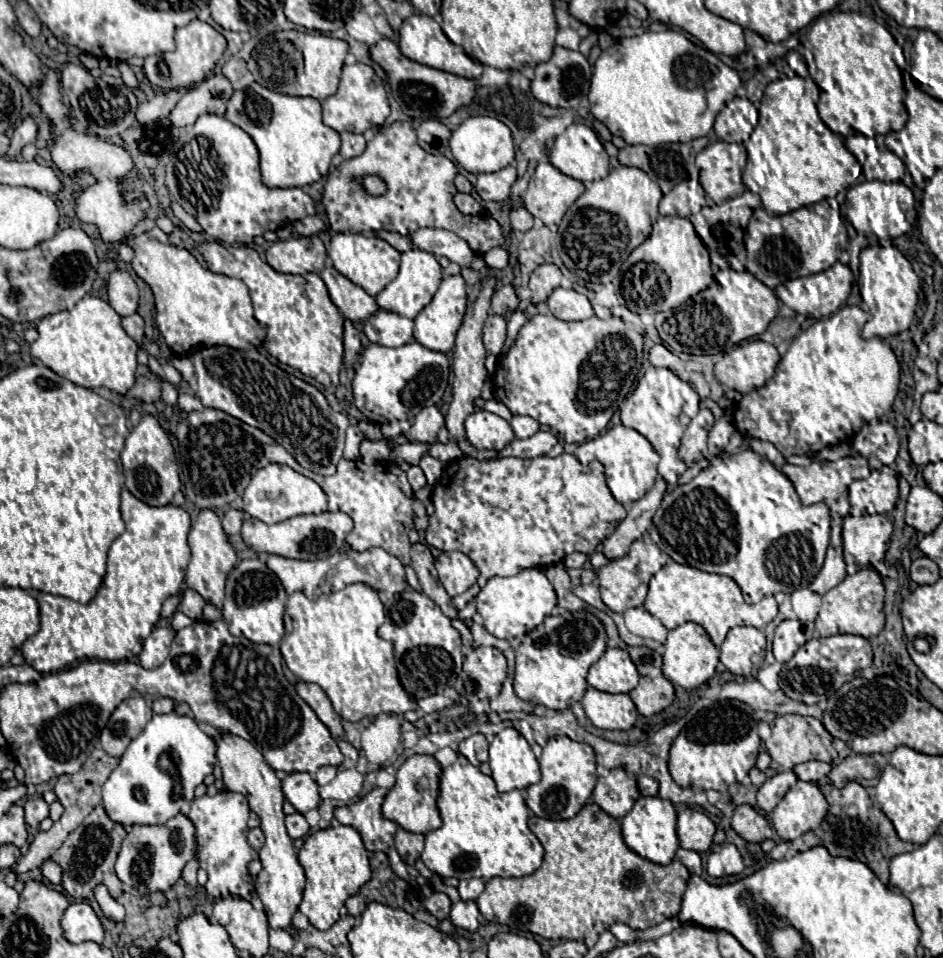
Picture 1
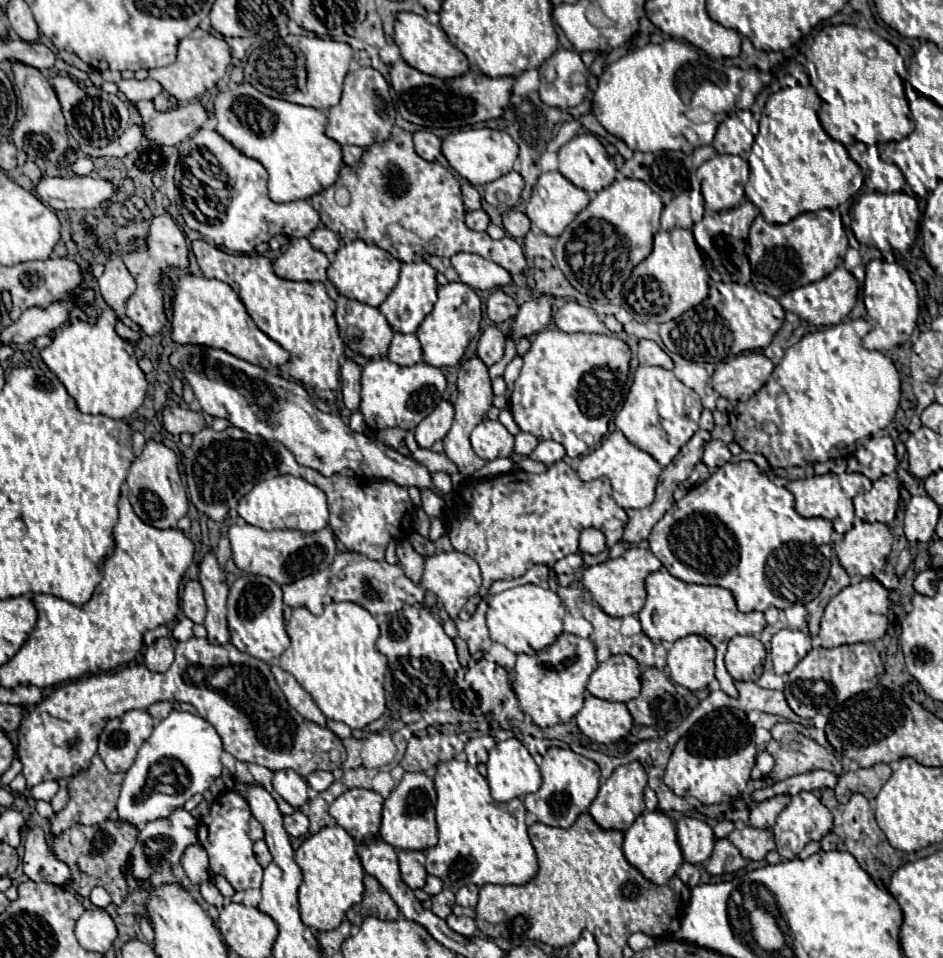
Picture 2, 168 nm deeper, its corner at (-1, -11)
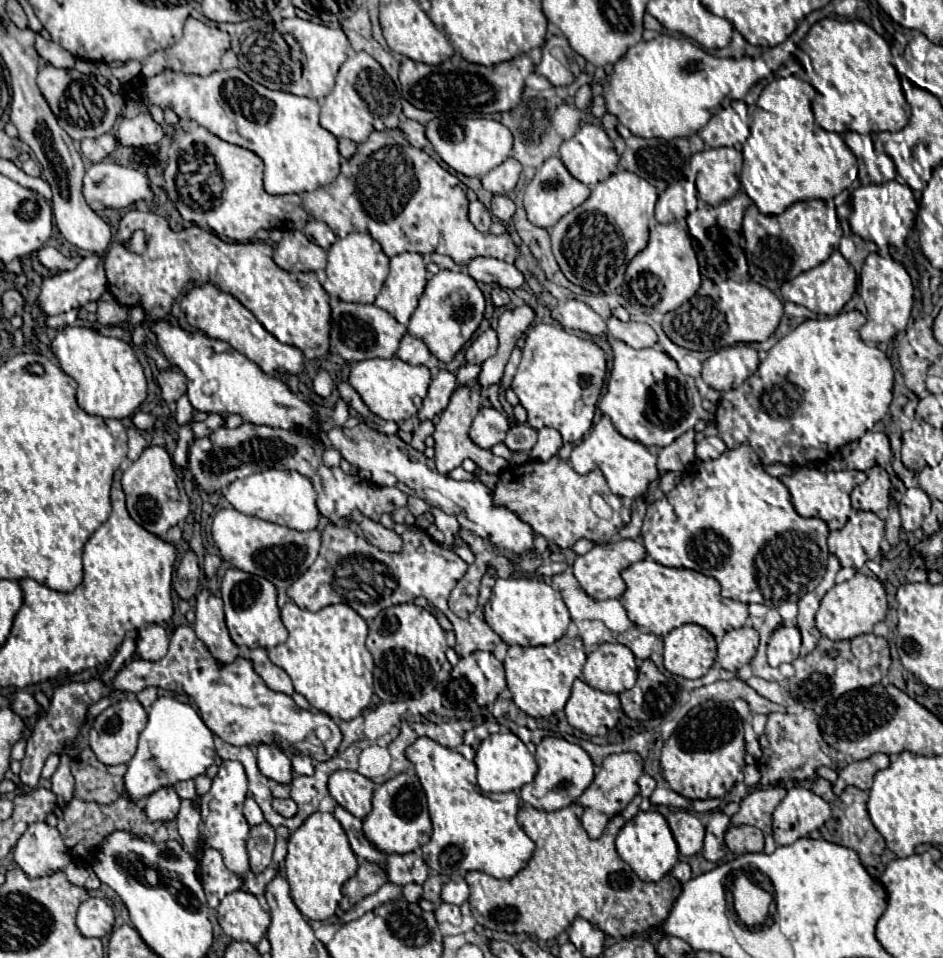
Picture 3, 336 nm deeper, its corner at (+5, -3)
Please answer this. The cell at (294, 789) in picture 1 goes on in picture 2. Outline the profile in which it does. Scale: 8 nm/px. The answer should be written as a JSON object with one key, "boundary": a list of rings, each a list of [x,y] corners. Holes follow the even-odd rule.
{"boundary":[[[279,770],[279,772],[275,772],[273,788],[295,810],[301,810],[301,806],[307,804],[307,800],[309,800],[309,796],[307,796],[309,786],[307,786],[305,778],[299,776],[293,770]]]}

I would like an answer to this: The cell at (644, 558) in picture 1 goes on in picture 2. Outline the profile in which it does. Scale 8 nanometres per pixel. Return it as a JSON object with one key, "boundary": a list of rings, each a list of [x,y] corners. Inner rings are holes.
{"boundary":[[[631,546],[623,556],[615,560],[607,560],[597,566],[589,566],[583,572],[583,586],[591,592],[593,600],[601,606],[601,610],[613,618],[623,618],[629,614],[637,614],[645,604],[645,578],[653,572],[661,570],[661,562],[653,556],[651,550]]]}

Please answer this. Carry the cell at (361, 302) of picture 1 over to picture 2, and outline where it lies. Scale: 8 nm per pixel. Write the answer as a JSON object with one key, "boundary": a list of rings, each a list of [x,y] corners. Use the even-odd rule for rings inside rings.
{"boundary":[[[339,296],[335,318],[345,346],[367,358],[377,354],[385,356],[393,330],[377,308],[347,296]]]}

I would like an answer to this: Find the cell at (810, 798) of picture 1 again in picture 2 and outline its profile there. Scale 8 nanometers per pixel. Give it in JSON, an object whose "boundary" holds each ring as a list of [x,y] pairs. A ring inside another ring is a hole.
{"boundary":[[[799,792],[791,798],[789,806],[779,814],[773,834],[777,852],[793,860],[805,844],[811,840],[821,840],[833,828],[831,812],[821,804],[811,792]]]}

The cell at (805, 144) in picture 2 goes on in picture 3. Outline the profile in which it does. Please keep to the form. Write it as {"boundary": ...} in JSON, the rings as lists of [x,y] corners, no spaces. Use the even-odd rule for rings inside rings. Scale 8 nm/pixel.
{"boundary":[[[796,76],[775,78],[759,100],[750,136],[743,144],[743,168],[739,175],[742,190],[761,214],[781,214],[801,200],[835,198],[839,190],[851,186],[847,170],[855,166],[855,156],[841,135],[823,130],[813,120],[811,102],[816,90]]]}

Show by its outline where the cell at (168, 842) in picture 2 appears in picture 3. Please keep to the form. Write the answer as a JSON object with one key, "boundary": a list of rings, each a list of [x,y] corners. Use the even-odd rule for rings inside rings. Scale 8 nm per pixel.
{"boundary":[[[159,788],[159,792],[153,792],[145,800],[147,818],[151,822],[155,822],[155,820],[169,822],[169,820],[173,820],[177,816],[179,802],[181,802],[181,798],[177,796],[177,792],[173,788]]]}

